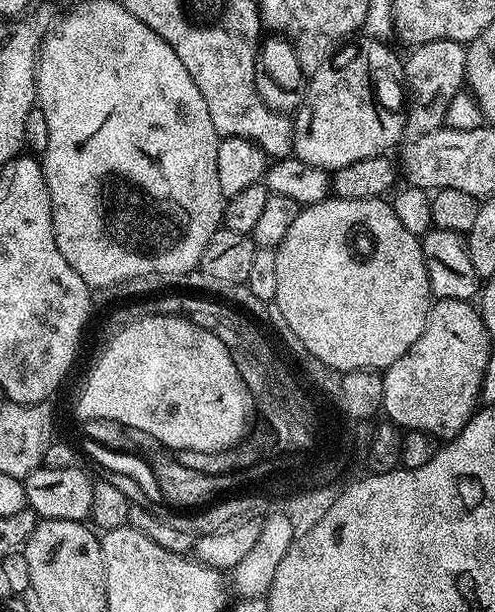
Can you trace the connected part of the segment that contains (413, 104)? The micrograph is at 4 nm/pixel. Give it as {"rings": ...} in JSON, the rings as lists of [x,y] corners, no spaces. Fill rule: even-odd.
{"rings":[[[441,39],[440,41],[428,41],[419,43],[407,59],[404,59],[404,87],[408,92],[408,106],[405,108],[406,117],[405,134],[410,139],[420,137],[424,133],[432,133],[439,130],[446,122],[446,113],[452,97],[456,97],[458,91],[463,90],[466,73],[466,47],[456,41]]]}

